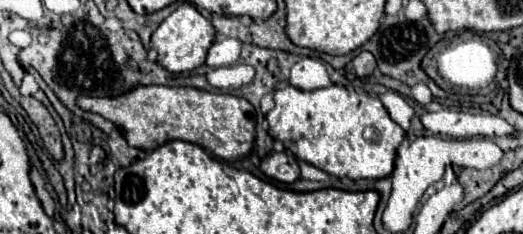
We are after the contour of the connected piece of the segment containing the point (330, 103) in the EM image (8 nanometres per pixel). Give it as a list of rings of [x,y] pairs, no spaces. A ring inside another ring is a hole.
[[[290,83],[280,87],[274,91],[274,109],[266,113],[266,121],[270,137],[282,141],[296,159],[312,163],[330,175],[350,179],[380,179],[390,175],[396,149],[406,137],[406,131],[388,117],[378,97],[364,91],[348,91],[338,85],[314,91],[302,91]]]

